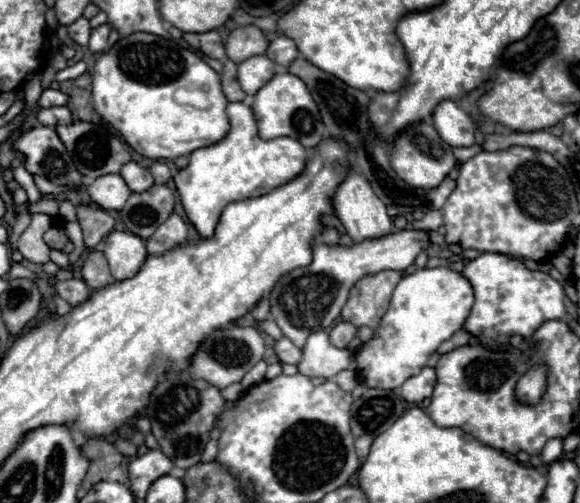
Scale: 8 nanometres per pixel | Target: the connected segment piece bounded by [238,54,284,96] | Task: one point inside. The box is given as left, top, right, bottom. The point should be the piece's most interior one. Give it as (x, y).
(253, 73)

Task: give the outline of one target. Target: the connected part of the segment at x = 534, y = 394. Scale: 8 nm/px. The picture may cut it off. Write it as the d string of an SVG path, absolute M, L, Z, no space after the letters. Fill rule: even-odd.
M532 368L526 376L522 376L522 380L518 382L516 388L516 396L520 402L526 404L534 404L542 398L542 392L546 388L546 372L544 368Z

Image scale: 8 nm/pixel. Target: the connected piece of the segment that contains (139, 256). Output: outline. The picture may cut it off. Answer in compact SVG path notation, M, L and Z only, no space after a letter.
M112 230L104 240L104 254L114 280L134 276L148 256L144 240L128 230Z

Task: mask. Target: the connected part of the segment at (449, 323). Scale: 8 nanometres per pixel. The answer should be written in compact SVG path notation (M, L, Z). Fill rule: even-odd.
M438 266L438 268L424 268L424 270L416 270L414 274L404 276L398 286L394 288L392 300L390 300L390 308L386 310L380 328L376 330L376 338L372 338L370 342L364 344L364 348L360 352L356 352L356 360L358 360L358 376L362 378L362 382L366 382L370 388L386 388L386 390L394 390L398 386L402 386L410 376L416 376L424 366L428 356L444 342L448 340L456 330L460 330L472 310L474 304L474 288L468 282L468 278L448 266Z

